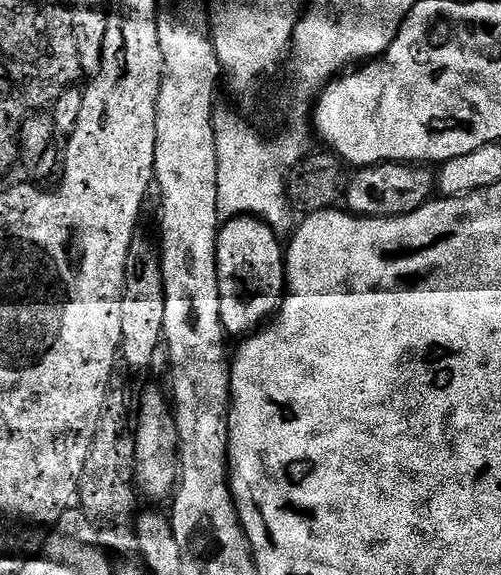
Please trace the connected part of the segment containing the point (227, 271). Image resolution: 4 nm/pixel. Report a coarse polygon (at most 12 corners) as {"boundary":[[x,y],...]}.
{"boundary":[[265,222],[217,234],[219,315],[230,338],[260,330],[287,296],[282,242]]}

